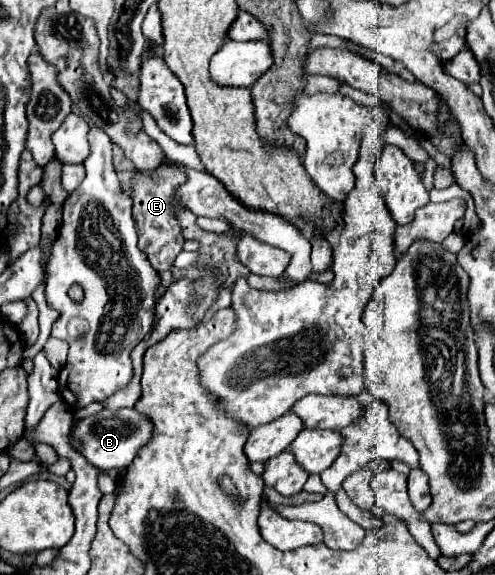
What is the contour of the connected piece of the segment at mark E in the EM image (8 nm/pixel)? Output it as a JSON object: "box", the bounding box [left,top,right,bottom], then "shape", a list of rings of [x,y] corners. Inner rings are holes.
{"box":[131,164,187,272],"shape":[[[161,164],[151,172],[135,170],[131,178],[133,218],[135,218],[137,234],[139,234],[139,248],[145,250],[151,266],[155,266],[157,272],[169,270],[185,244],[185,236],[177,220],[177,210],[185,210],[185,206],[181,204],[177,196],[177,188],[185,182],[187,182],[187,174],[183,166],[177,166],[177,164],[173,166]]]}

